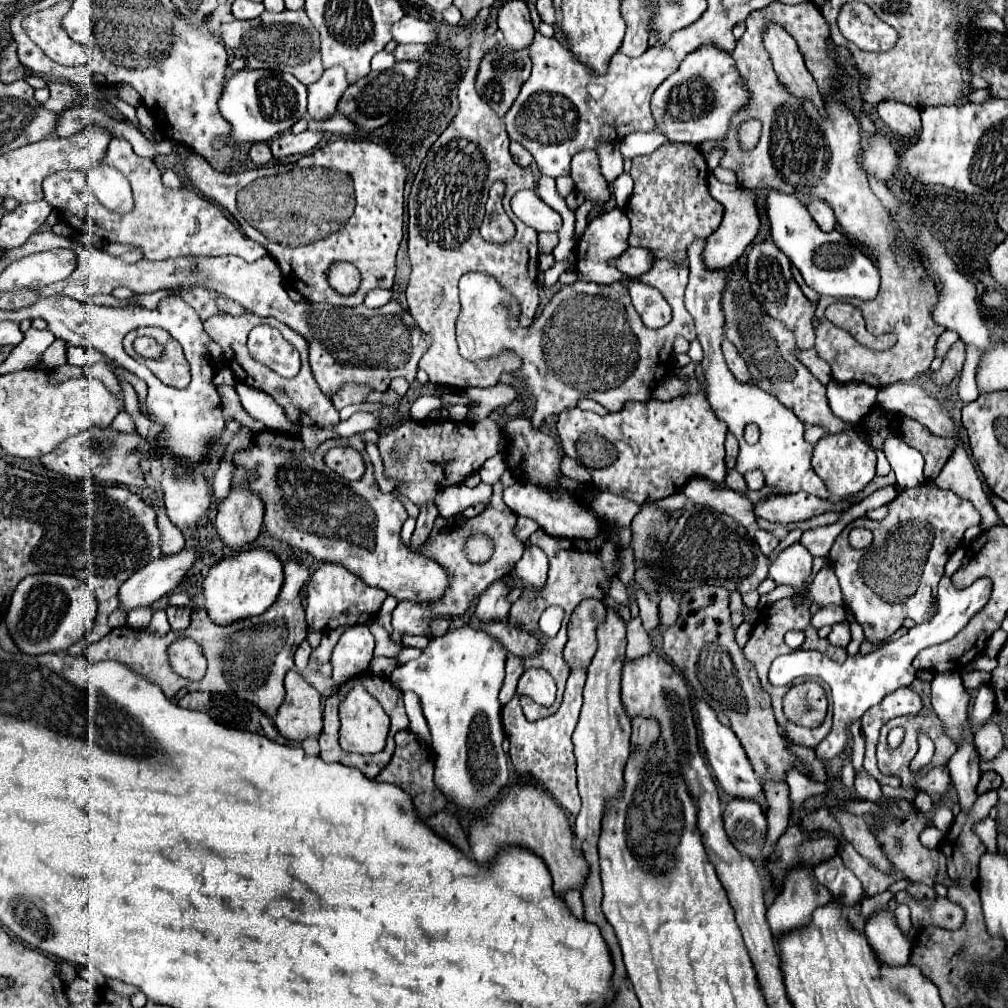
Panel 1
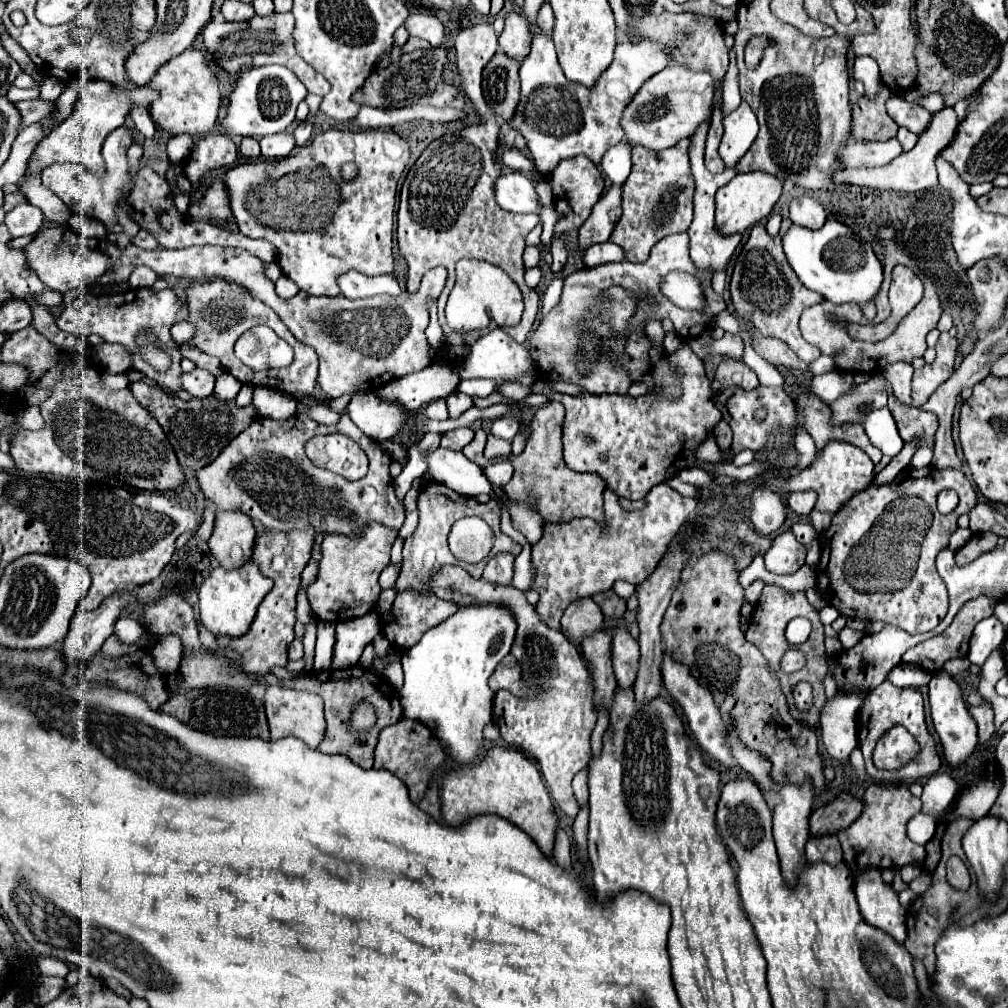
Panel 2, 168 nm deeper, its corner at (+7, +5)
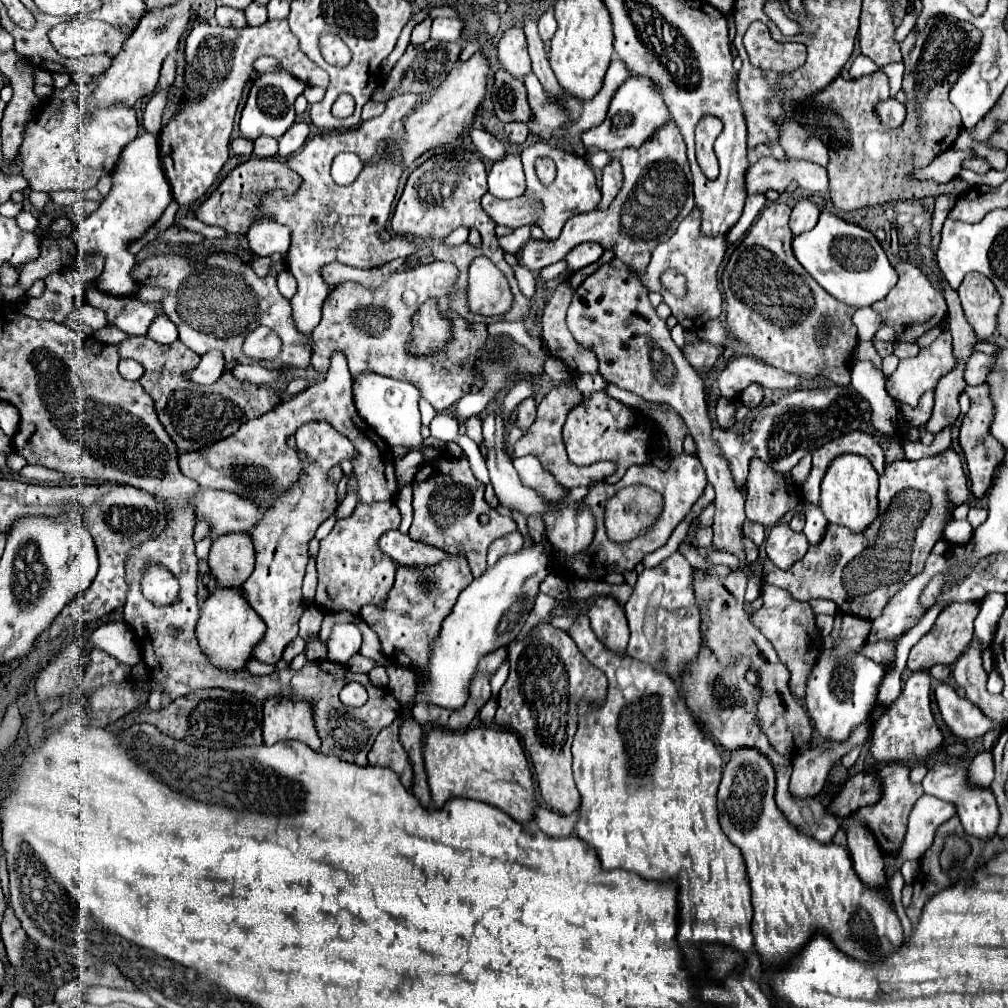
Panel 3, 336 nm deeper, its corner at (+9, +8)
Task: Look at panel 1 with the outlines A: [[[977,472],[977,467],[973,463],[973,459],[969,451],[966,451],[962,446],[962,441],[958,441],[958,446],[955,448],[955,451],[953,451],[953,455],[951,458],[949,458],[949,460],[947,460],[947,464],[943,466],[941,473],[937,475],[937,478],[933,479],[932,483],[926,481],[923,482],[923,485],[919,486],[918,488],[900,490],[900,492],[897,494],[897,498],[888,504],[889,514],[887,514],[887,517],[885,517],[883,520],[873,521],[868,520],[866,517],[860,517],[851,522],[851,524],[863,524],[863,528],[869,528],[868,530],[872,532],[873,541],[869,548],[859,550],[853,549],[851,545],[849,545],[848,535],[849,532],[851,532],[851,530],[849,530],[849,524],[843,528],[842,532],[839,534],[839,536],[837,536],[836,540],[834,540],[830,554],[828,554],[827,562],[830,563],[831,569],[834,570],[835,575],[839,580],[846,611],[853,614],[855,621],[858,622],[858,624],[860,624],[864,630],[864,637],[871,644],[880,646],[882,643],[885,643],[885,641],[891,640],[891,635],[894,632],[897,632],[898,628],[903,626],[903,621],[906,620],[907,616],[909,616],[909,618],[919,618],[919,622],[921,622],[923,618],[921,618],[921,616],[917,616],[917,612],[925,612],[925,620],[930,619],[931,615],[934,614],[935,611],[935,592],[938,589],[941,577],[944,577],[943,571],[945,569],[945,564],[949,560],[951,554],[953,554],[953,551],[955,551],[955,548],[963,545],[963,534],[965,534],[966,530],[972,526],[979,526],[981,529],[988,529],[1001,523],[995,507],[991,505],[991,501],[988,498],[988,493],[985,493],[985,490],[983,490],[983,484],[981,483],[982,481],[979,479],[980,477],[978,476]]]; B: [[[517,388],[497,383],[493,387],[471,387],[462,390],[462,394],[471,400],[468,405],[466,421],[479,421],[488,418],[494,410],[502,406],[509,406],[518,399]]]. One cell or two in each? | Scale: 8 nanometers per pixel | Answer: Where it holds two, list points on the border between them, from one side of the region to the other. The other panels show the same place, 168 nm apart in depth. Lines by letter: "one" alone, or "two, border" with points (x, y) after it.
A: two, border (931, 484), (940, 488), (951, 489), (966, 499), (980, 515), (980, 527)
B: one

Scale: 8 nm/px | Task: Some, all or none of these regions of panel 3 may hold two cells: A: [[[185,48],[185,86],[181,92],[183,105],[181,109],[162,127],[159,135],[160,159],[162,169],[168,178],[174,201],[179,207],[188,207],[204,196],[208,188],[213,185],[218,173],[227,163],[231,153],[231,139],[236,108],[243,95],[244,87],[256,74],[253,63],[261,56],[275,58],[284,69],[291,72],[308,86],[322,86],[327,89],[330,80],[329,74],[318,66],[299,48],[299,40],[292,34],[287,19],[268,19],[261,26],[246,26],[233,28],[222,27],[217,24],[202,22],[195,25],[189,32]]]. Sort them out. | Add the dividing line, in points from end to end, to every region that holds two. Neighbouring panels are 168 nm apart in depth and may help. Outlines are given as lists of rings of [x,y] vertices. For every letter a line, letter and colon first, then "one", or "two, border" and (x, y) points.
A: one

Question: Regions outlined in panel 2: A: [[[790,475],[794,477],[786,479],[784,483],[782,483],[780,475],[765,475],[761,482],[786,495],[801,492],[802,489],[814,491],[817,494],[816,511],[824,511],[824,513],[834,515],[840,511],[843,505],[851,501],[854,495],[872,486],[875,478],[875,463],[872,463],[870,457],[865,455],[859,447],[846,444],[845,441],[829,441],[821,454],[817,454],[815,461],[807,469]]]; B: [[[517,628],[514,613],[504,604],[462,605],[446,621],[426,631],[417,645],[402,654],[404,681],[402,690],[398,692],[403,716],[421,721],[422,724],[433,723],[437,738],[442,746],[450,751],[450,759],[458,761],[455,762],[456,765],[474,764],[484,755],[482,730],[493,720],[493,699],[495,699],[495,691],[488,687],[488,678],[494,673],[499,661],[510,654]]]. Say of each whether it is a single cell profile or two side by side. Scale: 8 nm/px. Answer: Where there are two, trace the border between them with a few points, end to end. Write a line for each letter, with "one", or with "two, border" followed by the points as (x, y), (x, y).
A: one
B: one

